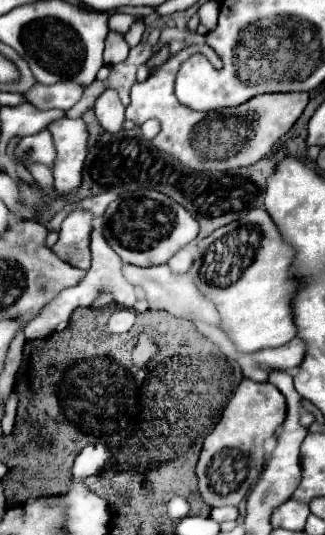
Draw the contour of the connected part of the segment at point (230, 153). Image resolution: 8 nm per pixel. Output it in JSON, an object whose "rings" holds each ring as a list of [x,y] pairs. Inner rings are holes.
{"rings":[[[189,46],[171,56],[153,76],[145,82],[135,82],[131,88],[131,104],[127,106],[127,120],[135,124],[143,124],[149,118],[161,122],[161,132],[151,140],[153,146],[169,156],[173,156],[185,168],[197,172],[213,172],[213,170],[235,170],[247,168],[267,156],[273,144],[291,130],[295,120],[305,110],[309,96],[307,92],[273,92],[259,94],[247,100],[241,106],[223,108],[219,112],[191,112],[189,106],[183,106],[175,92],[175,74],[179,66],[193,54],[205,54],[209,60],[219,60],[213,48],[209,46]]]}

